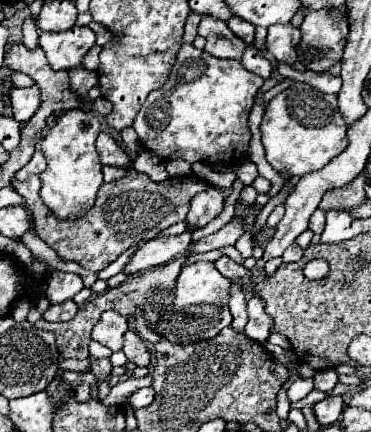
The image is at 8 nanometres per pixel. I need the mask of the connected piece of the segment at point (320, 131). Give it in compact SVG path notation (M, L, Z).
M291 83L267 107L261 123L261 141L269 165L289 177L301 177L325 167L347 149L347 123L337 107L337 95L323 93L307 83Z

